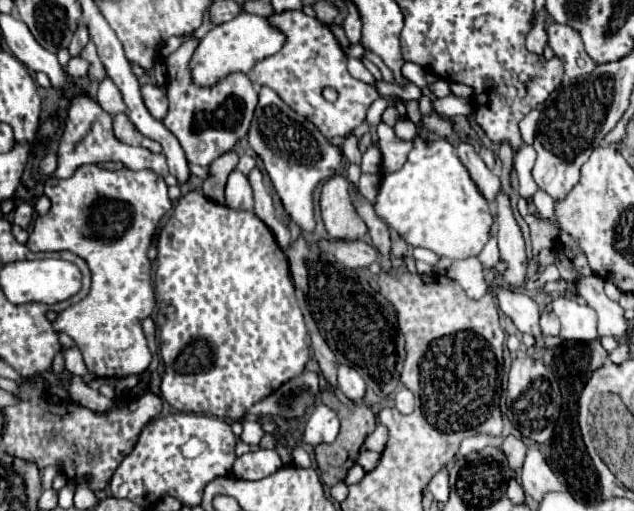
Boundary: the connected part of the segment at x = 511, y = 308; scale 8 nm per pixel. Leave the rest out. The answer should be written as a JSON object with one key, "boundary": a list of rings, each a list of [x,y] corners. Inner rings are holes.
{"boundary":[[[499,286],[495,296],[497,296],[497,304],[499,304],[501,312],[505,316],[509,316],[513,320],[513,324],[521,332],[533,334],[535,340],[537,340],[537,346],[545,344],[549,348],[555,348],[561,342],[559,338],[545,338],[541,334],[541,328],[539,328],[539,306],[537,306],[537,302],[531,296],[519,292],[519,290],[509,290],[507,286]]]}

